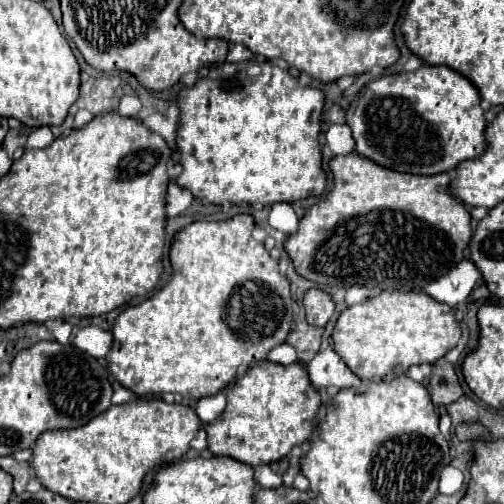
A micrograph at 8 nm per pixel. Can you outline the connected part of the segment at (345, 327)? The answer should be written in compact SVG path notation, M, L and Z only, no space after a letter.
M384 291L360 305L340 313L332 339L334 349L360 379L406 373L412 365L436 363L462 337L460 321L446 303L432 299L424 291Z

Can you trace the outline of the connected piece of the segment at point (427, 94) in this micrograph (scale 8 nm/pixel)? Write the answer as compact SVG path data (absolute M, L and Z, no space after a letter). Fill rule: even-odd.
M422 65L418 71L384 75L364 85L346 111L346 123L356 139L356 153L362 157L402 173L438 175L456 169L464 159L484 153L484 127L488 127L488 121L480 101L480 91L454 69L444 65Z

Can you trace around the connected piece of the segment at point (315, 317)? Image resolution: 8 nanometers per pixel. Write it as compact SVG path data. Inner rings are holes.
M310 289L304 295L304 305L306 305L308 323L316 327L324 327L336 311L336 303L332 301L332 295L322 289Z

